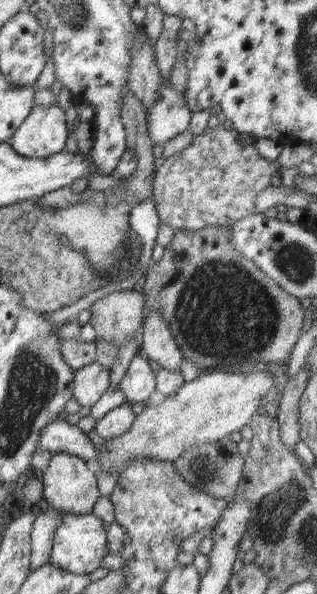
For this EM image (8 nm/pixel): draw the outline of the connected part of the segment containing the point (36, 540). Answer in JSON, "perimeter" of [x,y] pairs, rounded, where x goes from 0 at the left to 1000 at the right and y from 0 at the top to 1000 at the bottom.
{"perimeter":[[[155,855],[155,860],[126,862],[110,869],[104,879],[104,891],[98,896],[98,960],[110,956],[126,956],[136,949],[145,949],[155,944],[161,926],[167,921],[170,904],[177,899],[177,891],[183,884],[196,879],[192,867],[202,862],[183,859],[164,859]]]}

